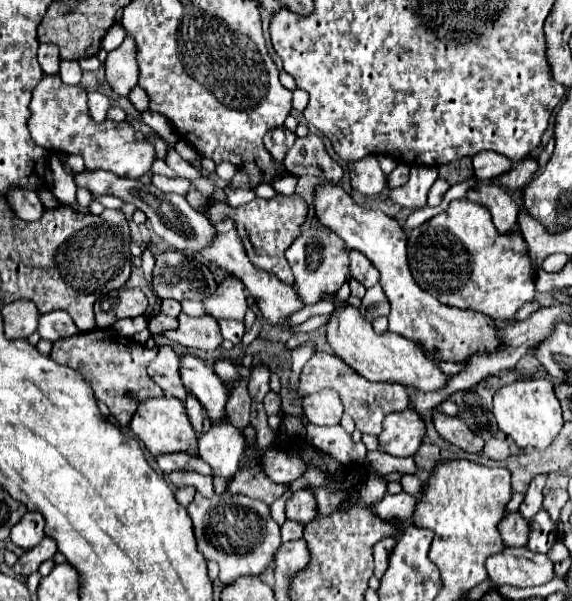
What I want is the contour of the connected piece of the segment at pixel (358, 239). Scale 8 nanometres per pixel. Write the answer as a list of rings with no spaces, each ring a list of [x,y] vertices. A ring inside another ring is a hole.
[[[328,183],[316,189],[316,215],[322,225],[330,227],[346,241],[348,249],[366,253],[366,257],[380,271],[380,285],[392,307],[388,315],[390,331],[400,333],[414,343],[420,341],[432,353],[432,357],[444,361],[466,361],[476,351],[496,349],[498,329],[492,317],[442,305],[434,295],[420,289],[408,267],[406,233],[392,217],[382,211],[372,211],[356,205],[340,185]]]

